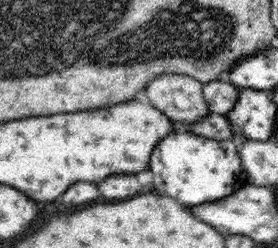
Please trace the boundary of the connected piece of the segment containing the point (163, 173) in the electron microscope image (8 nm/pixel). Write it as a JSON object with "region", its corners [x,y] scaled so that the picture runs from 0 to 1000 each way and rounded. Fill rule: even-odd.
{"region":[[[622,528],[608,548],[565,573],[536,629],[550,742],[572,758],[572,782],[629,798],[651,823],[701,831],[737,815],[773,815],[788,798],[824,790],[853,758],[899,742],[881,690],[867,681],[867,649],[853,625],[845,565],[770,565],[705,544],[680,528]]]}

